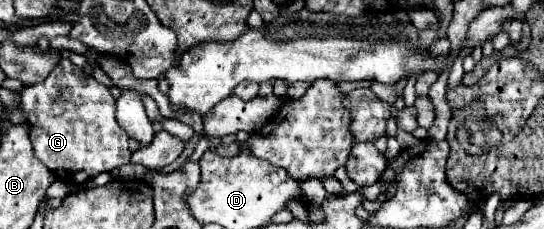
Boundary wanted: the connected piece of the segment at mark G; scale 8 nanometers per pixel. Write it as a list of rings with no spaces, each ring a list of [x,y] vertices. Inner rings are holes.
[[[63,58],[45,82],[21,90],[21,108],[29,116],[35,156],[65,184],[83,184],[89,180],[89,176],[95,178],[101,172],[111,172],[129,164],[131,160],[127,134],[119,130],[119,124],[115,120],[115,100],[111,96],[111,90],[99,84],[95,78],[85,78],[83,70],[73,66],[69,58]]]

